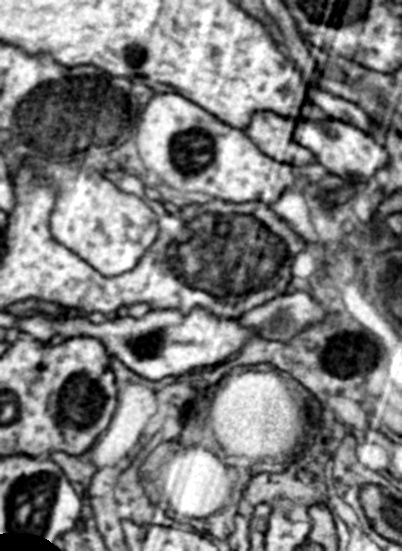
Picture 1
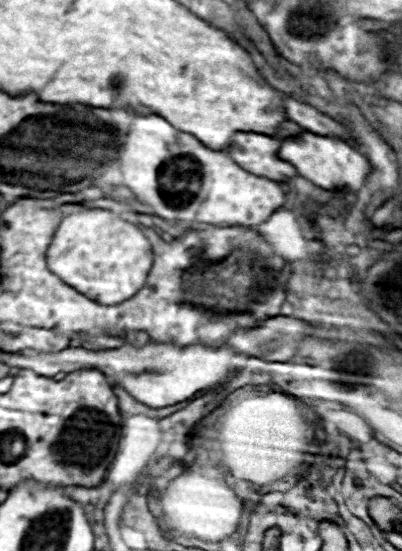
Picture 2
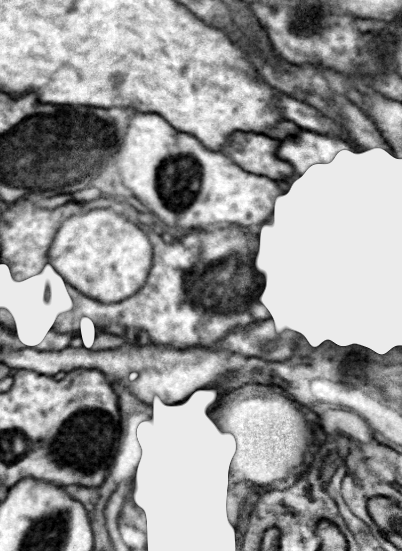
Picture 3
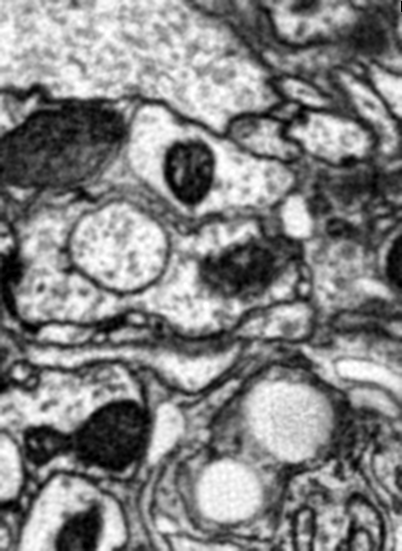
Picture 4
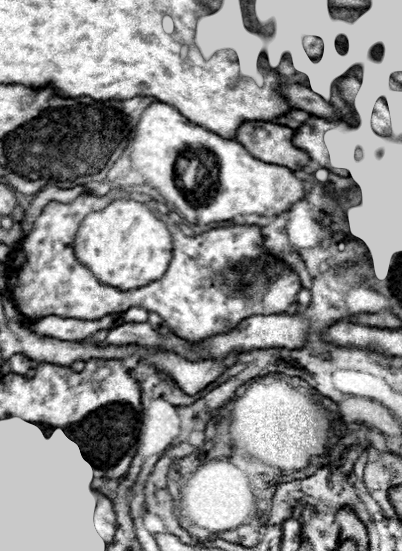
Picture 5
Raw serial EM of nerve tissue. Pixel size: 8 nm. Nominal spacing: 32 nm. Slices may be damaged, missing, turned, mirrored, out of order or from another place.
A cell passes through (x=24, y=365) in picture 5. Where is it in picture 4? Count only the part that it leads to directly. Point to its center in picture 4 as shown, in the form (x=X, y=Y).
(x=20, y=372)

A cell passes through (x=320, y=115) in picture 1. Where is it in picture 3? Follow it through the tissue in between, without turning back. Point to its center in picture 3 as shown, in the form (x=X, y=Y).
(x=284, y=129)

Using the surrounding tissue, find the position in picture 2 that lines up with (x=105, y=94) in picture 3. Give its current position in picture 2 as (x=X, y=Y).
(x=105, y=94)

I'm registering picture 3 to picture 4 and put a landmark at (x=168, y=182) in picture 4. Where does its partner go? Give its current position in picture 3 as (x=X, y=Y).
(x=156, y=193)

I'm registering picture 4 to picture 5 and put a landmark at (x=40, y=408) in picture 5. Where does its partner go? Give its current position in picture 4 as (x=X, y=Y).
(x=45, y=413)

